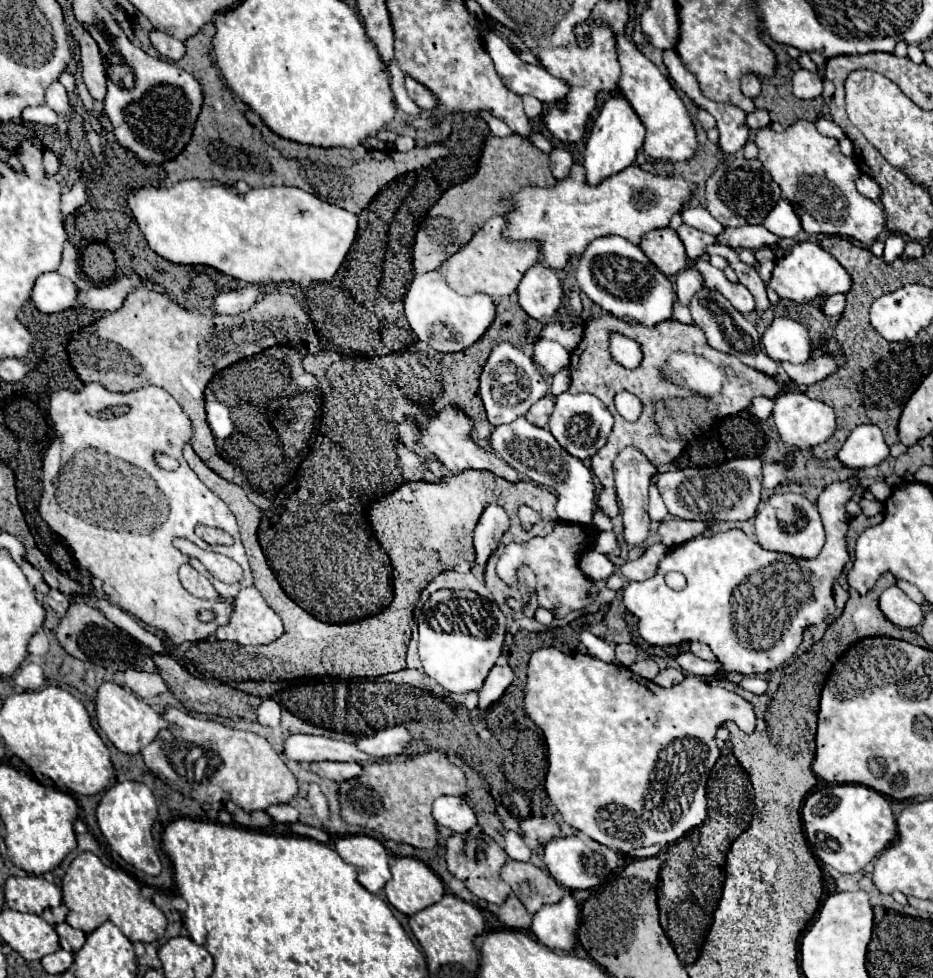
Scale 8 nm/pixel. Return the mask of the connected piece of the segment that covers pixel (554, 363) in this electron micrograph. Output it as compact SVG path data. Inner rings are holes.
M540 340L534 346L534 356L532 358L534 358L534 362L538 362L538 366L546 374L554 376L560 368L564 368L568 364L570 354L566 352L564 346L560 346L554 340Z

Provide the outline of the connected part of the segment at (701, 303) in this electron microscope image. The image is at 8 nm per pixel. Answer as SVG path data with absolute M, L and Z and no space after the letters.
M702 288L700 292L694 294L694 298L690 302L690 314L692 314L694 324L704 330L706 342L712 348L716 348L720 352L728 352L728 354L740 358L744 364L760 370L760 372L766 372L772 376L778 374L776 362L772 362L768 358L768 354L762 350L762 340L760 340L760 334L756 332L756 328L722 294L714 294L712 290Z

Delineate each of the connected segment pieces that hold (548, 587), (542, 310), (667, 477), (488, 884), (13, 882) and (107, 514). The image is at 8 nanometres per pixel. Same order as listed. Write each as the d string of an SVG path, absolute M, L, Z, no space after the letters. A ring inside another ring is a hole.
M554 522L552 534L544 538L532 538L526 544L508 544L498 560L496 572L506 584L514 586L518 568L522 564L528 564L538 580L538 604L544 608L556 608L556 616L566 616L566 612L570 610L588 606L596 596L594 584L588 578L584 578L578 568L578 554L590 548L594 536L596 532L590 526Z
M534 264L518 286L518 302L534 320L550 320L562 304L562 284L548 266Z
M734 458L710 468L678 468L670 472L660 472L656 478L656 488L660 490L668 512L676 518L704 522L748 520L756 514L756 508L760 504L760 476L760 458Z
M474 828L466 834L452 834L448 840L446 840L446 864L448 864L448 870L466 884L466 888L480 900L486 900L490 904L504 904L504 900L508 898L510 894L510 886L506 882L500 880L498 872L500 868L504 866L508 854L504 852L504 848L494 842L490 836L482 834L482 830Z
M10 876L4 884L4 896L10 910L32 912L38 916L42 916L46 908L56 908L62 904L60 886L38 876Z
M92 382L92 384L86 384L78 392L72 392L72 390L54 392L50 396L48 414L52 418L56 434L60 436L60 442L62 442L62 456L60 456L60 474L58 474L58 470L44 470L44 474L42 474L44 492L42 492L38 512L44 518L44 522L68 542L79 566L83 569L86 568L94 578L102 580L102 584L104 584L102 590L104 590L106 598L112 604L120 606L122 610L134 614L144 624L164 630L166 636L174 644L180 644L184 640L208 638L220 624L226 624L228 616L230 616L230 604L226 600L236 596L236 592L240 588L250 586L254 580L252 580L252 572L248 566L248 558L246 558L246 552L244 552L244 546L242 546L242 540L238 534L238 524L236 524L236 518L232 516L232 510L208 486L202 484L202 480L196 476L196 472L192 472L192 468L188 466L188 462L182 456L182 446L190 440L192 426L190 426L188 416L182 412L180 404L168 392L164 392L162 388L156 388L156 386L140 388L140 390L134 390L128 394L118 394L118 392L108 392L100 384ZM156 454L172 456L178 460L180 466L172 472L166 472L156 464L156 460L154 460ZM198 524L234 532L234 544L232 546L212 546L212 544L200 540L194 534L194 528ZM174 536L184 536L204 550L220 552L220 554L236 560L244 570L244 578L238 584L224 584L224 582L216 580L214 576L210 576L208 570L204 570L204 566L198 560L186 560L172 546ZM186 562L190 562L200 574L208 576L224 600L200 600L200 598L188 594L178 580L178 570ZM200 610L210 610L214 614L214 618L210 622L202 622Z

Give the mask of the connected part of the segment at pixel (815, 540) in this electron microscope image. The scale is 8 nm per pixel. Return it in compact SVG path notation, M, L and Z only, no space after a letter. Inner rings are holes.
M774 494L756 516L756 538L764 550L784 552L796 558L812 560L824 546L824 526L818 508L800 494Z

